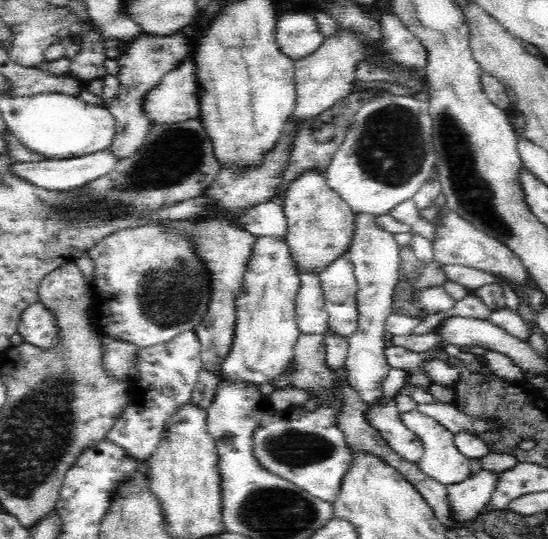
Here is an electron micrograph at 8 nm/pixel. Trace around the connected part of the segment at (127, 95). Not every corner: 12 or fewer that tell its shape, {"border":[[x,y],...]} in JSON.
{"border":[[181,31],[145,34],[117,59],[121,84],[109,110],[117,162],[139,155],[156,124],[149,91],[193,47]]}

